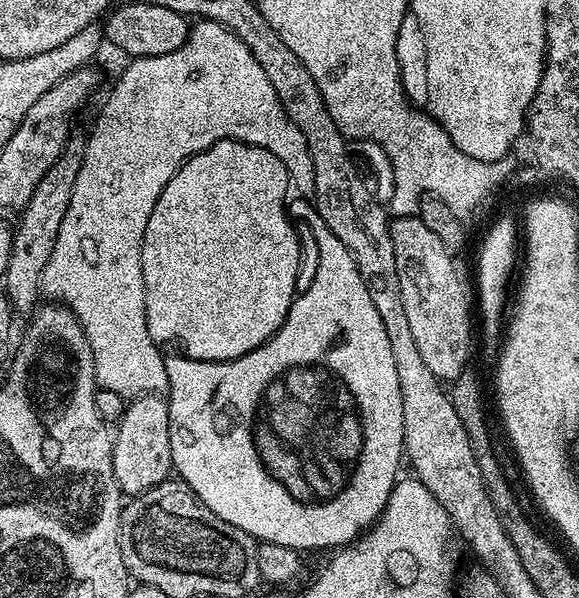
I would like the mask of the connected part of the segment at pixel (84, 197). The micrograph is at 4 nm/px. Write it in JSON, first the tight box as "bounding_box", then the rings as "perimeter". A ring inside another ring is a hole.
{"bounding_box":[42,19,314,398],"perimeter":[[[199,19],[190,29],[190,36],[176,50],[170,54],[159,56],[140,56],[129,61],[130,65],[122,72],[122,77],[114,84],[110,97],[102,104],[102,113],[94,120],[94,129],[90,137],[85,137],[86,149],[80,162],[80,174],[76,174],[76,182],[72,186],[72,198],[68,202],[68,210],[60,222],[60,234],[56,234],[56,246],[52,250],[52,258],[48,258],[48,266],[44,266],[42,275],[42,292],[51,292],[55,301],[61,302],[69,308],[70,313],[80,322],[84,330],[86,340],[90,344],[90,350],[94,355],[94,379],[98,388],[116,390],[124,398],[137,398],[139,396],[157,396],[165,393],[170,387],[168,374],[164,370],[164,358],[157,344],[154,343],[152,334],[148,334],[148,322],[146,321],[146,299],[144,298],[144,274],[142,273],[142,243],[144,242],[144,230],[148,226],[148,218],[152,218],[152,210],[168,182],[180,170],[180,166],[197,152],[203,152],[205,148],[212,147],[217,140],[239,140],[242,144],[251,144],[257,148],[268,150],[284,162],[284,166],[290,175],[290,183],[302,195],[302,198],[313,197],[314,175],[312,174],[312,154],[308,154],[308,142],[304,142],[304,134],[296,130],[294,123],[288,118],[280,98],[276,98],[276,90],[272,90],[272,82],[264,74],[260,62],[252,58],[248,46],[236,38],[224,26],[220,26],[211,20]]]}

